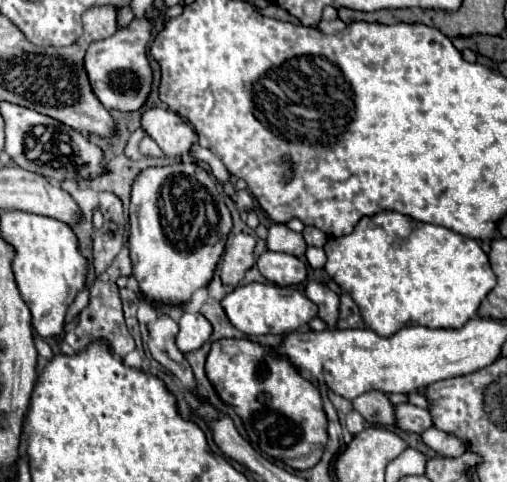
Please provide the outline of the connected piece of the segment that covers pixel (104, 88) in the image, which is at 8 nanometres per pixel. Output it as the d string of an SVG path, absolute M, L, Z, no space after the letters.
M134 17L134 21L128 27L122 27L116 35L90 45L86 53L86 71L88 71L94 95L102 101L106 109L132 113L132 111L138 111L150 97L152 77L154 77L146 57L150 31L152 31L152 21L148 21L146 17L144 19Z

